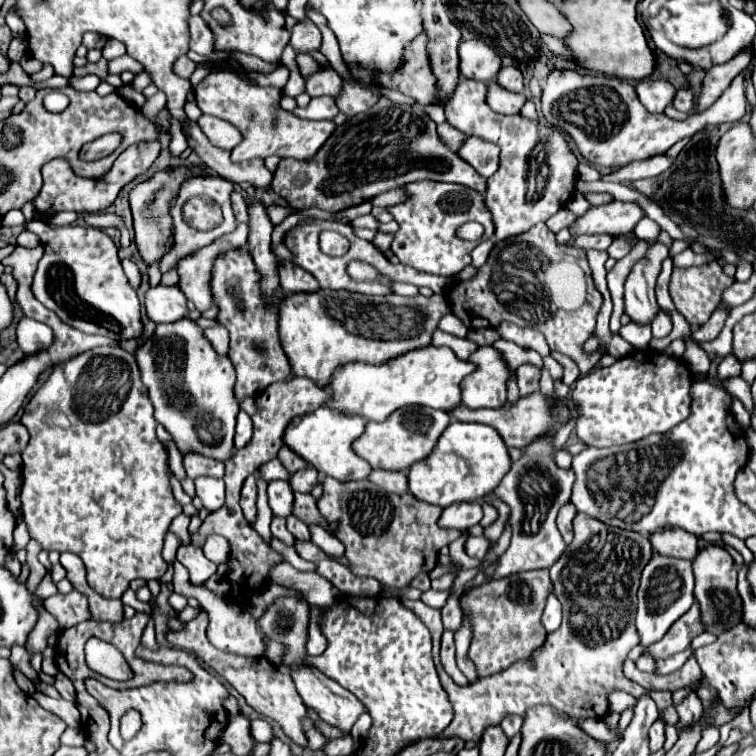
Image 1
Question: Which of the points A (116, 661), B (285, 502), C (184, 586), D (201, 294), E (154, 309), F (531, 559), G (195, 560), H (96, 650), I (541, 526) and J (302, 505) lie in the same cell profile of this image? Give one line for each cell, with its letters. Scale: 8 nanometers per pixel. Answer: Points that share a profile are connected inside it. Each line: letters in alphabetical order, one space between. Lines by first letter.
A H
B
C
D
E
F I
G
J

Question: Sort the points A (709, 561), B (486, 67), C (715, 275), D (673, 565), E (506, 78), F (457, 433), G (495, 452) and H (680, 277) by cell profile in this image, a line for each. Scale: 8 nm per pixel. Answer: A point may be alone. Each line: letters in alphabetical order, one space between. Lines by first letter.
A
B
C H
D
E
F G

